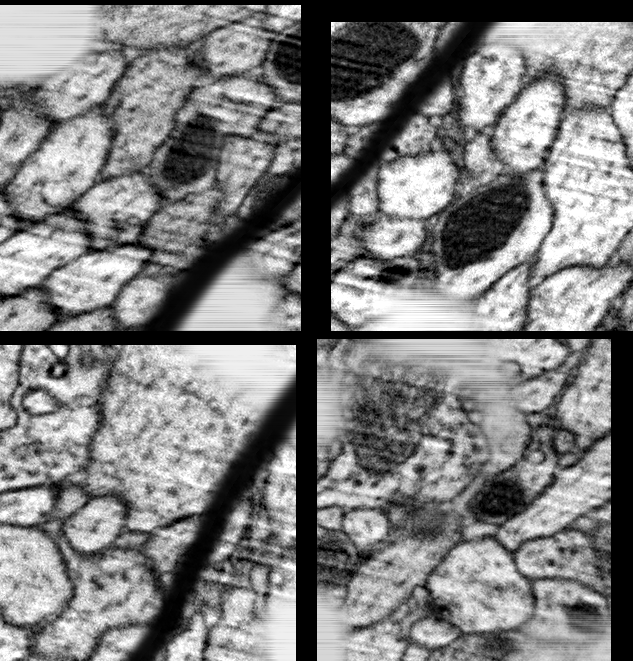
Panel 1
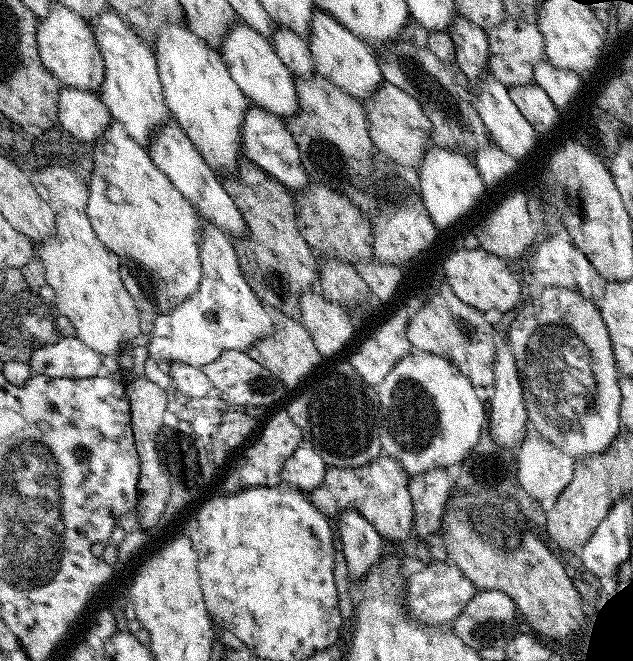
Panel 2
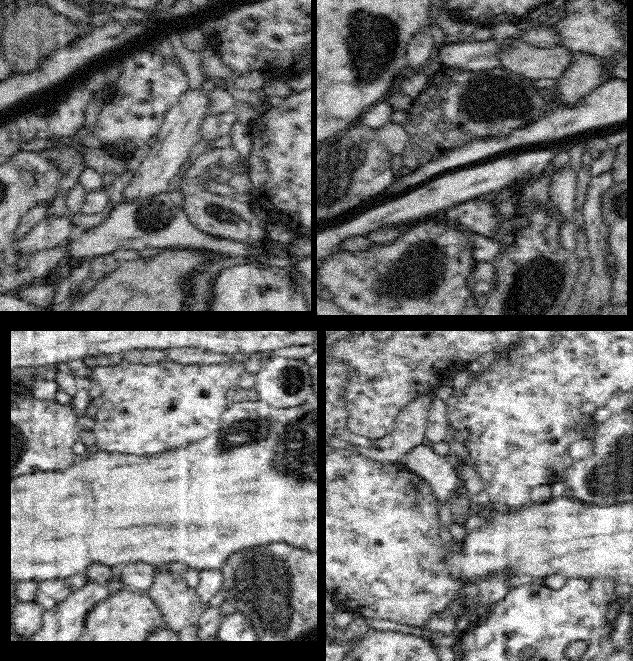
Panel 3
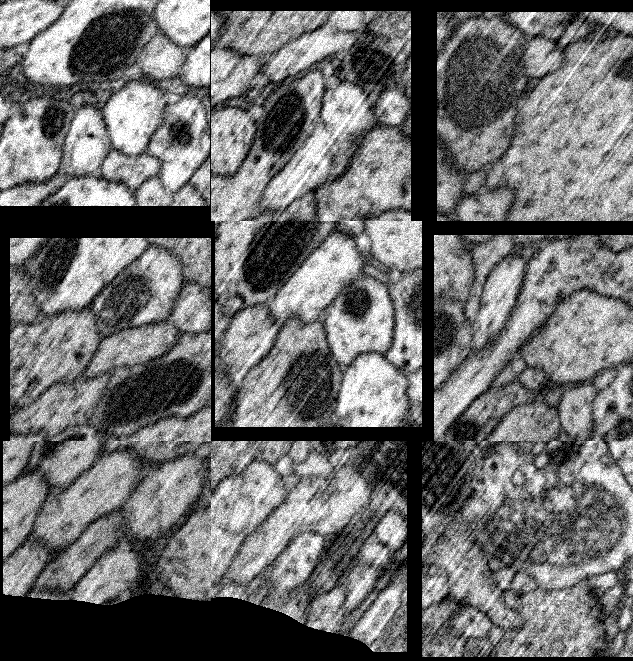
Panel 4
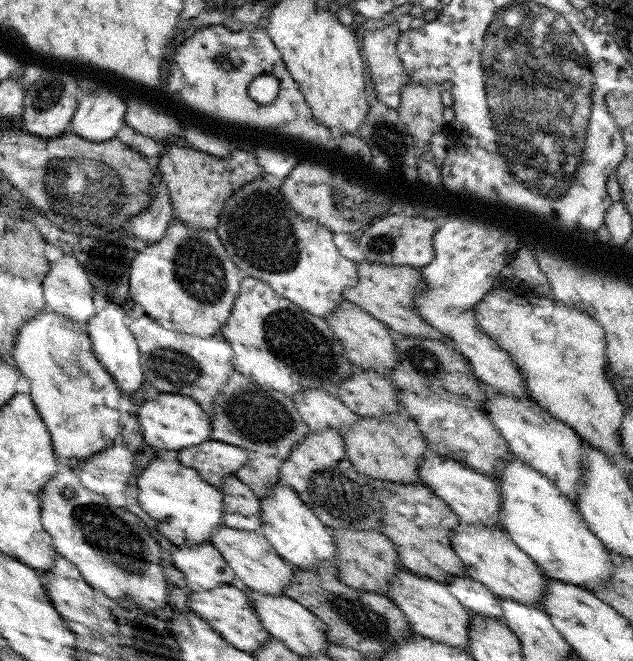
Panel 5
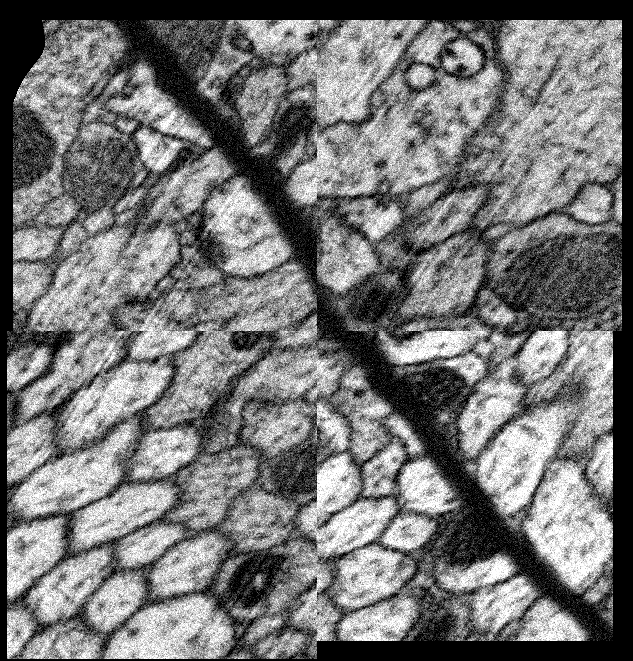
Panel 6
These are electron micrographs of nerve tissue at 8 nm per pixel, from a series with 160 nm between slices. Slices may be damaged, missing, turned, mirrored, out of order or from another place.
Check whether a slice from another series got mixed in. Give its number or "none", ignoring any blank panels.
3

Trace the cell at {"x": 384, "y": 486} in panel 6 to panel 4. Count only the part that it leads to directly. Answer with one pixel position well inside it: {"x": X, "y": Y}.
{"x": 119, "y": 167}

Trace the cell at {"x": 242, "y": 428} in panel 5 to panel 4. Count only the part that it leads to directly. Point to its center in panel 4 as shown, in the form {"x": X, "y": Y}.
{"x": 200, "y": 250}

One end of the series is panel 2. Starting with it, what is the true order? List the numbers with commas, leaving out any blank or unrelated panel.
2, 5, 6, 1, 4

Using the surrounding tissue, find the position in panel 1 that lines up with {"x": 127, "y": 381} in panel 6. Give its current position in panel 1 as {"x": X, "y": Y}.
{"x": 90, "y": 117}

